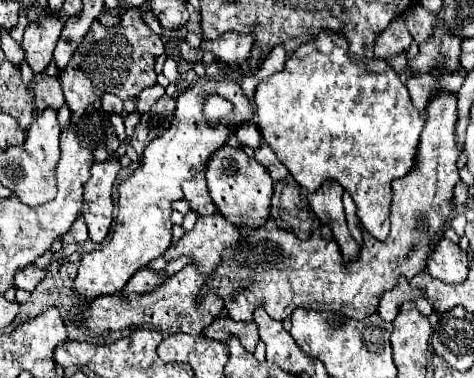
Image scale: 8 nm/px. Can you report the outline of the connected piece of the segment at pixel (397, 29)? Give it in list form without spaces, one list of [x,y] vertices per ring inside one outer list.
[[[395,17],[393,23],[389,23],[389,27],[385,31],[379,33],[379,37],[375,39],[375,57],[377,59],[385,59],[397,53],[403,53],[409,49],[409,45],[413,37],[409,29],[405,27],[403,17]]]

